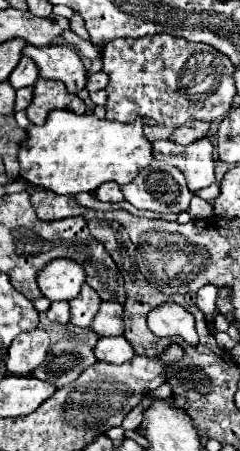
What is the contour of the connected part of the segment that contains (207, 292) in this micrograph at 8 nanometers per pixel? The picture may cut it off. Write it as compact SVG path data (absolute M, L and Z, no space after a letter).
M203 286L203 288L197 292L197 302L195 302L195 306L205 314L205 318L207 318L209 324L213 324L215 300L217 300L217 288L215 288L215 286Z

